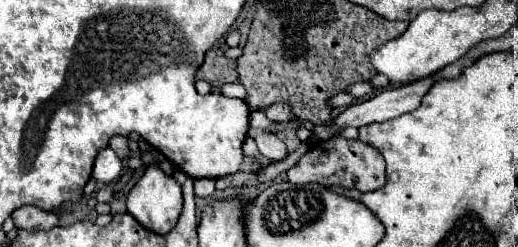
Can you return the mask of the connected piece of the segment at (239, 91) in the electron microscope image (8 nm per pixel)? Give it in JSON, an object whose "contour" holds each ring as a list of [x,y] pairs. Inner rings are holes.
{"contour":[[[231,83],[231,85],[223,85],[223,89],[221,89],[221,93],[223,95],[227,95],[227,97],[237,97],[237,99],[245,99],[245,87],[241,85],[241,83]]]}

